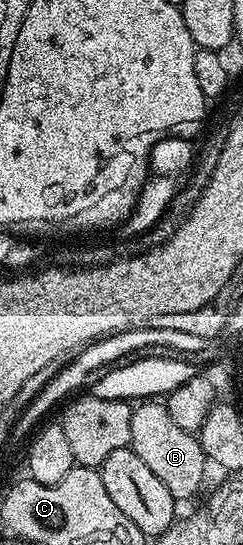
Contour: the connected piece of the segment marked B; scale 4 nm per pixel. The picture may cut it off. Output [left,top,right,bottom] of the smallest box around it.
[130,403,206,502]

